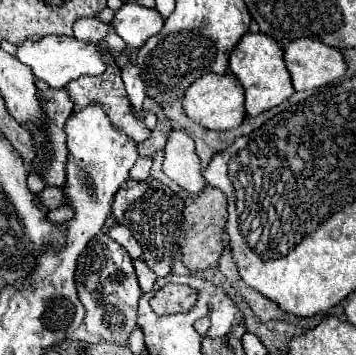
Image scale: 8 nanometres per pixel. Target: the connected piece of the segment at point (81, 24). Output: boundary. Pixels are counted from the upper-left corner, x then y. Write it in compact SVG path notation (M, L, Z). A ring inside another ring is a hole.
M80 18L74 22L74 36L82 42L104 42L110 26L96 18Z

